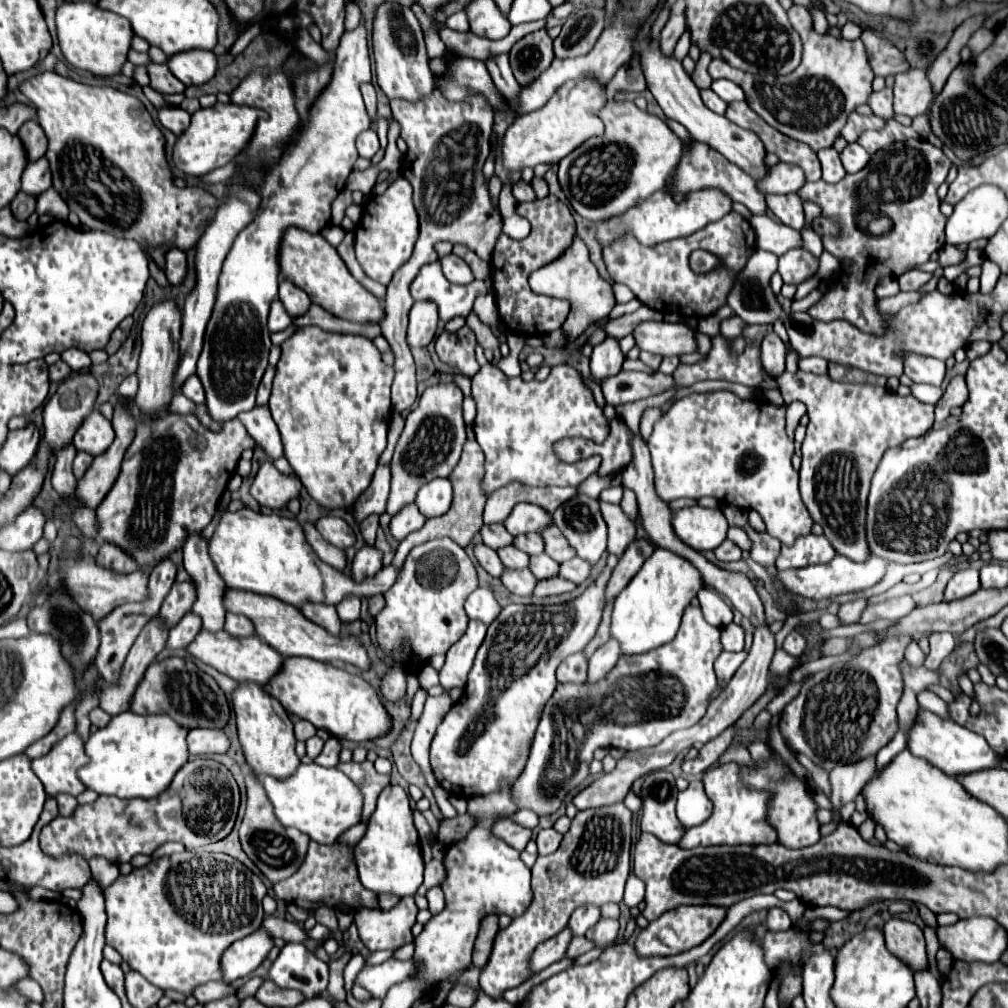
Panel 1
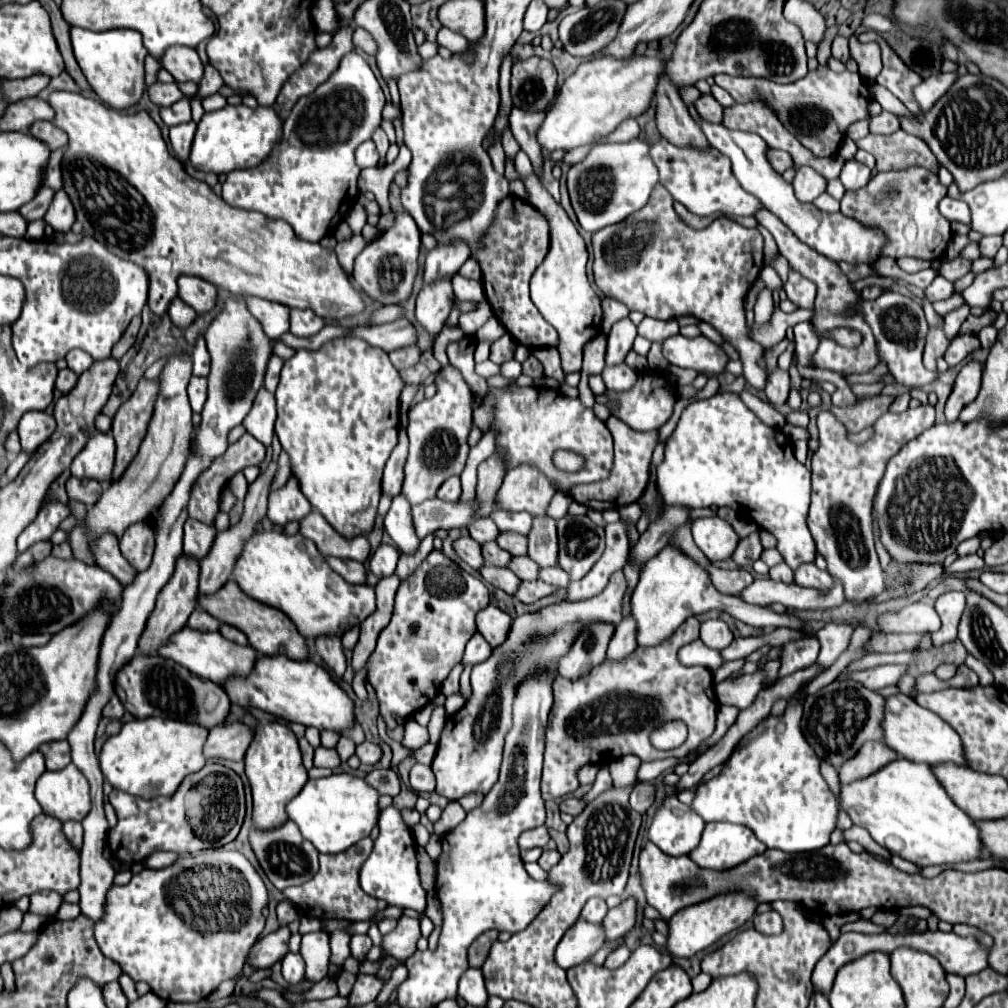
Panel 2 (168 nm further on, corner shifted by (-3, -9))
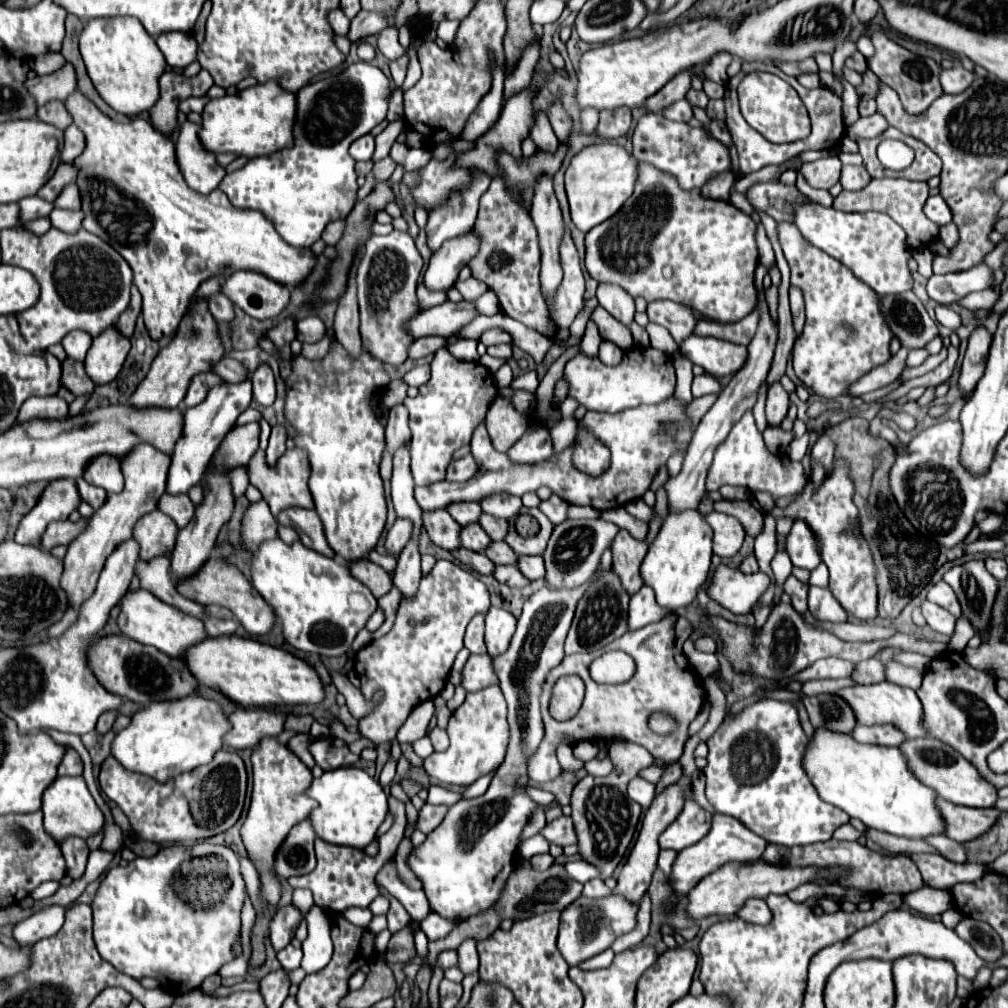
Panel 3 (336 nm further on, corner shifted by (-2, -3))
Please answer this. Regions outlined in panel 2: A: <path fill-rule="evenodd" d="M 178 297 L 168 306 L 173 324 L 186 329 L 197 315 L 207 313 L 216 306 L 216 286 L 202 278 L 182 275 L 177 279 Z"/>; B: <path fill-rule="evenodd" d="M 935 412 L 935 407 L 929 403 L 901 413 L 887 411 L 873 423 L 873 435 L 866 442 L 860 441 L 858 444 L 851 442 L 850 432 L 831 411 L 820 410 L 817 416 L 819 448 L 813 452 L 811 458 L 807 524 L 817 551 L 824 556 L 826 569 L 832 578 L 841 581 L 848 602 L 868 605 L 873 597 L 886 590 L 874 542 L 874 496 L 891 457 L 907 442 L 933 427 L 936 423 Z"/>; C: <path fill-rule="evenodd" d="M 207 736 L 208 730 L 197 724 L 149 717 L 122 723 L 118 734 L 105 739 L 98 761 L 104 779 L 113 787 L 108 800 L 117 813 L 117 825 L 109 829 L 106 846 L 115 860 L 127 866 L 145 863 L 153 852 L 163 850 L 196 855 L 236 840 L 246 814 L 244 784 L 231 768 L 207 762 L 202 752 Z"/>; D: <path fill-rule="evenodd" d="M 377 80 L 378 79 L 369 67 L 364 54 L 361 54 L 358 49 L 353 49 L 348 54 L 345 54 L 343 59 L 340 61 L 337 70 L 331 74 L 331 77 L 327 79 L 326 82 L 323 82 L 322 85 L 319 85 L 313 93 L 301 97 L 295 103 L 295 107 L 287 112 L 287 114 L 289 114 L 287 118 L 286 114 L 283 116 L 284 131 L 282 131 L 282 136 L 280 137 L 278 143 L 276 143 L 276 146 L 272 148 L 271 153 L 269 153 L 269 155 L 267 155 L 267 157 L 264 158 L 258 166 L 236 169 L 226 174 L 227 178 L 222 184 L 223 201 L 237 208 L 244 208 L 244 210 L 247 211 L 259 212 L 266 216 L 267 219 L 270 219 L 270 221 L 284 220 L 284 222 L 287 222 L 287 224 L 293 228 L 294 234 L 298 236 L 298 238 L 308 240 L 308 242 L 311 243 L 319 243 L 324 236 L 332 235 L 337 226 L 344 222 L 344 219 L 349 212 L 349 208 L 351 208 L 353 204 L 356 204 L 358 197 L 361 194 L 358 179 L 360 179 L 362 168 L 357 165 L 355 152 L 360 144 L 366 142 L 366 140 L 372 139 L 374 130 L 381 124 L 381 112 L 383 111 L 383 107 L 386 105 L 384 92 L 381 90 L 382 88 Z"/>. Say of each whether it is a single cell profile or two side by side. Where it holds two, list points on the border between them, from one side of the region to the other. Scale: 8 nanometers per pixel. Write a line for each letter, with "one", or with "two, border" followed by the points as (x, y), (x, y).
A: two, border (178, 297), (188, 304), (198, 314)
B: one
C: two, border (207, 762), (187, 775), (169, 797), (156, 795), (147, 799), (113, 789)
D: one

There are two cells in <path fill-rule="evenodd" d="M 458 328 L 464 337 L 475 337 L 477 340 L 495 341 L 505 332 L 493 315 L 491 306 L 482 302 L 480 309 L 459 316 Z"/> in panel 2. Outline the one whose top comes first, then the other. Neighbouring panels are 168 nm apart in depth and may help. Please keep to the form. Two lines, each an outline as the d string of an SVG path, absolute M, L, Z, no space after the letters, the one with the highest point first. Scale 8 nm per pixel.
M482 302L480 309L459 316L458 328L463 331L464 337L475 337L476 331L479 331L479 328L484 326L492 315L491 306Z
M492 315L488 318L487 322L485 322L485 325L479 328L479 331L476 331L475 338L477 338L477 340L484 339L492 342L502 337L504 332L499 320L497 320L496 316Z

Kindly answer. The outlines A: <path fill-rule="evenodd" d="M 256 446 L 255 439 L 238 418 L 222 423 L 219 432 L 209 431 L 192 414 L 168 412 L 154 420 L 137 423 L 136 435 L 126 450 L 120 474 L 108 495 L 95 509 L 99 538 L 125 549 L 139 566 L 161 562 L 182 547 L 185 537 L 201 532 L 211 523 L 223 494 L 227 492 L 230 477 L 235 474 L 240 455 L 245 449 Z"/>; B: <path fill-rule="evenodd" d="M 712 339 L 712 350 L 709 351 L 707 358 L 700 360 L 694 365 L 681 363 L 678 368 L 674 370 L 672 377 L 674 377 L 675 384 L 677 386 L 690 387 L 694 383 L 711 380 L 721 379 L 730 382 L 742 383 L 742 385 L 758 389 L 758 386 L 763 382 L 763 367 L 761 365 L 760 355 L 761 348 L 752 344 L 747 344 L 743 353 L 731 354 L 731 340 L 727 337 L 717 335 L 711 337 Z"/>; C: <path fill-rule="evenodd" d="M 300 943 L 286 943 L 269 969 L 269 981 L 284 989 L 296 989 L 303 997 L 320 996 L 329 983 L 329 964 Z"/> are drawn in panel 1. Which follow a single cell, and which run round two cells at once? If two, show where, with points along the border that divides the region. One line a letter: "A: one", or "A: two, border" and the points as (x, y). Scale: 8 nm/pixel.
A: one
B: one
C: one

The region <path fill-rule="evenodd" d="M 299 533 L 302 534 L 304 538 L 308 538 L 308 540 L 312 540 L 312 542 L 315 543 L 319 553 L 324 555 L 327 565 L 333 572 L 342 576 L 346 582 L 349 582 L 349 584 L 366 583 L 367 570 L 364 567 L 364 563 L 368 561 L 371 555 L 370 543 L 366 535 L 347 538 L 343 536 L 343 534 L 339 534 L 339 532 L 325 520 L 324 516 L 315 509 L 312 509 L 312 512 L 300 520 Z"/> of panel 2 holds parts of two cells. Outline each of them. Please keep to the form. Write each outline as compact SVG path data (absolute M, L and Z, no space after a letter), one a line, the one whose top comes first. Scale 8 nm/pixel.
M312 509L312 512L300 520L299 533L304 538L312 540L319 553L323 554L324 557L356 560L365 563L371 555L370 543L366 535L347 538L343 534L339 534L315 509Z
M325 557L325 560L331 570L342 576L349 584L366 583L367 570L364 567L364 563L334 557Z

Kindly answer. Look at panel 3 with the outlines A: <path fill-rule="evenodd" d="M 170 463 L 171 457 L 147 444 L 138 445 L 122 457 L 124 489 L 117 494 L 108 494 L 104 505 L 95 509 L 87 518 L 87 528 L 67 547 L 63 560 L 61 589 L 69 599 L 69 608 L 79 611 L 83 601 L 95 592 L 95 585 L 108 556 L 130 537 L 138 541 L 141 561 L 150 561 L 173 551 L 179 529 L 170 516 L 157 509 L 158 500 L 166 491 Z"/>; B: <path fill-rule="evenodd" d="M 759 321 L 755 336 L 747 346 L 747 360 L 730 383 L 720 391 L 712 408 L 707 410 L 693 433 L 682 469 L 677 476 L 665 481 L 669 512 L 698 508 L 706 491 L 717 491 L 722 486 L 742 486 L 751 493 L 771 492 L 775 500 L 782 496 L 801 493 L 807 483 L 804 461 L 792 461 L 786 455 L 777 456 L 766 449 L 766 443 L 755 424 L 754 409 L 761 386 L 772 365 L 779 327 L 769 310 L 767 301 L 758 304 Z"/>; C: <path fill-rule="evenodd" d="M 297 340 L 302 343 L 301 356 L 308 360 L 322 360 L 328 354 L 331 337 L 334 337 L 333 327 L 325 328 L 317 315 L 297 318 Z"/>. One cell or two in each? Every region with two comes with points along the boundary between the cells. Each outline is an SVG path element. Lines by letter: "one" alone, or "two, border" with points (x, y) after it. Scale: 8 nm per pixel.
A: two, border (156, 509), (154, 508), (146, 513), (133, 526), (133, 536)
B: two, border (750, 411), (730, 428), (725, 438), (713, 451), (704, 482), (707, 490)
C: two, border (327, 329), (325, 334), (316, 342), (302, 344)

